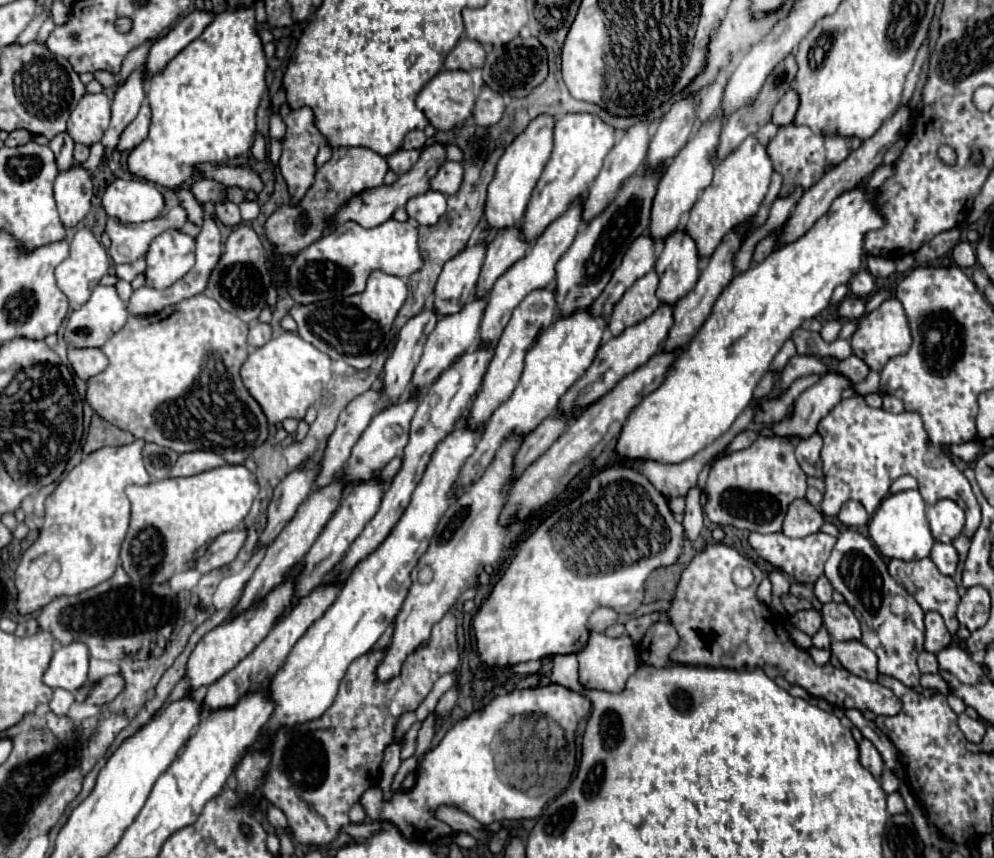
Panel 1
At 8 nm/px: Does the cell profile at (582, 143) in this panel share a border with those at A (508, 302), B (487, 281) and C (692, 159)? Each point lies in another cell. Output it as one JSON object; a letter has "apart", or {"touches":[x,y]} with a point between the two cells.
{"A":{"touches":[557,218]},"B":{"touches":[523,236]},"C":"apart"}

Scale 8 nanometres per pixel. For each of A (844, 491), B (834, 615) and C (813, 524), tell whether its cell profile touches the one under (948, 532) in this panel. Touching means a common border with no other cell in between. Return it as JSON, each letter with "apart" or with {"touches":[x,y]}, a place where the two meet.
{"A":{"touches":[956,504]},"B":"apart","C":"apart"}

